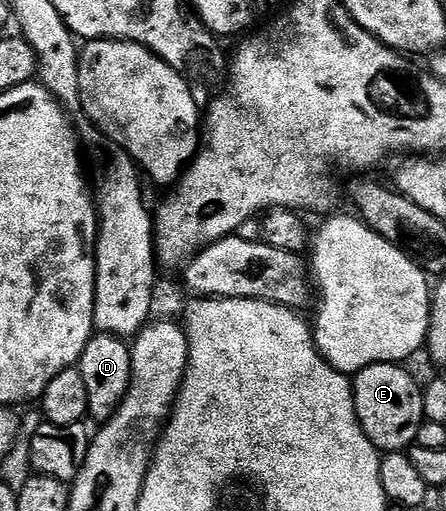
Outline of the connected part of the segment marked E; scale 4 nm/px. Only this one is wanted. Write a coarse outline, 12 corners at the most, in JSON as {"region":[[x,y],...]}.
{"region":[[376,362],[354,378],[356,415],[381,452],[426,420],[421,383]]}

